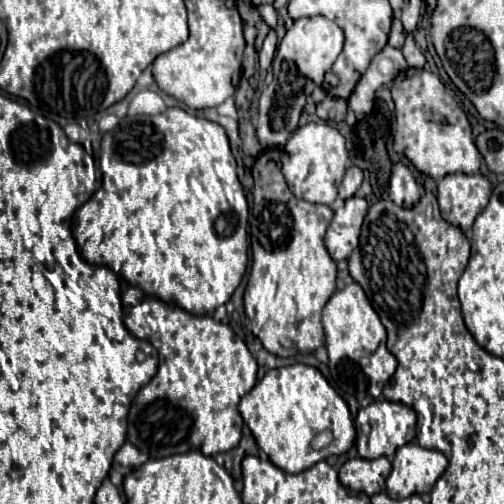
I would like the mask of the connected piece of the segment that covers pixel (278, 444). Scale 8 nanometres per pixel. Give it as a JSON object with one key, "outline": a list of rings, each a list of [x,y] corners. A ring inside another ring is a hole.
{"outline":[[[302,363],[268,371],[264,379],[240,401],[240,415],[250,427],[258,447],[276,467],[288,473],[300,473],[330,455],[346,453],[356,437],[346,401],[330,387],[316,367]],[[326,429],[334,435],[334,441],[326,449],[314,451],[312,439]]]}

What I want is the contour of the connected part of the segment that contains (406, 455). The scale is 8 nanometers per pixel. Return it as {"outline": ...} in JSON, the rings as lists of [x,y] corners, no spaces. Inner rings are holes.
{"outline":[[[408,443],[395,453],[385,491],[395,499],[406,498],[415,493],[430,493],[446,467],[448,459],[444,453],[424,449],[418,443]]]}

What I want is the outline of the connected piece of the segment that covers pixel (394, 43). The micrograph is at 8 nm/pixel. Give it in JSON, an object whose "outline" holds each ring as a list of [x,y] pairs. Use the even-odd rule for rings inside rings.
{"outline":[[[394,19],[392,31],[390,31],[390,39],[388,39],[388,45],[394,47],[394,49],[402,49],[402,47],[404,47],[404,37],[406,37],[406,33],[404,33],[402,23],[400,23],[398,19]]]}

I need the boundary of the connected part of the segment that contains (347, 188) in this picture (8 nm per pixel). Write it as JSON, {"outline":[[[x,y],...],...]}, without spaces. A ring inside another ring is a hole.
{"outline":[[[350,165],[350,167],[346,169],[346,175],[344,175],[342,183],[340,183],[340,197],[342,197],[342,199],[352,197],[352,195],[358,191],[360,183],[362,183],[362,169],[356,167],[356,165]]]}

